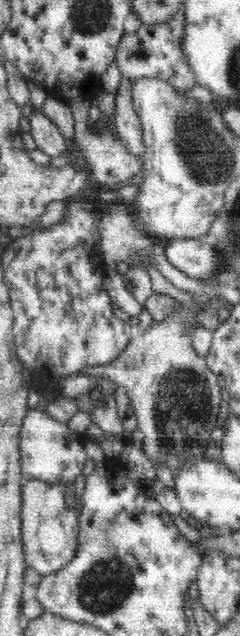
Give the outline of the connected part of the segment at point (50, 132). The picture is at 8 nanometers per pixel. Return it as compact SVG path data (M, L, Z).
M42 111L33 112L28 119L30 122L29 131L36 142L37 149L51 157L69 154L63 133Z

